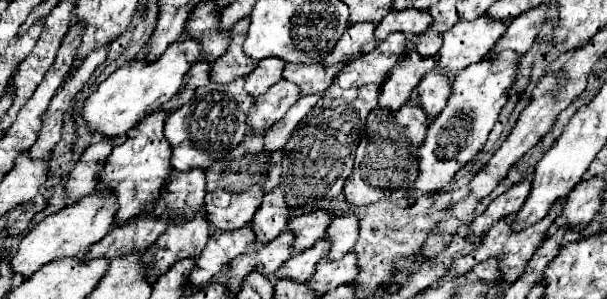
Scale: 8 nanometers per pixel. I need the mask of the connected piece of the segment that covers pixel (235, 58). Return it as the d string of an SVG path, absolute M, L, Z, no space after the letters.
M242 18L230 30L230 46L226 54L222 54L210 68L212 82L228 84L228 82L234 82L236 78L248 76L254 70L254 62L250 58L244 58L244 52L242 52L246 32L248 32L248 18Z

